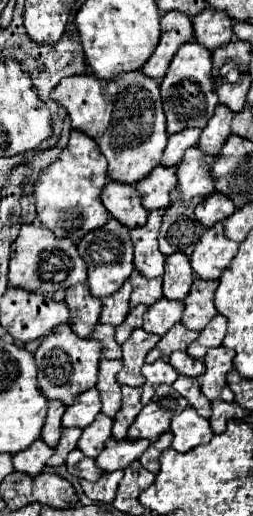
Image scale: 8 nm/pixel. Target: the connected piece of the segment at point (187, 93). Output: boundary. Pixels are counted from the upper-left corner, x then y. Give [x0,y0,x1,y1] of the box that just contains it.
[161,41,219,133]

